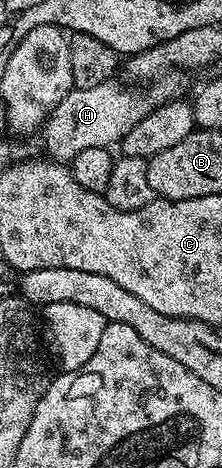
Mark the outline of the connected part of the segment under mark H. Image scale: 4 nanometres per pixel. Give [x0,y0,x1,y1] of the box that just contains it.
[41,79,180,165]

